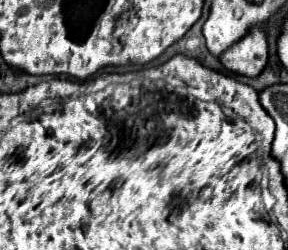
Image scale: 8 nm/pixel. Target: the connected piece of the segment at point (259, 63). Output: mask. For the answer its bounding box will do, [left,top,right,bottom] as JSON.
[220,27,268,77]

